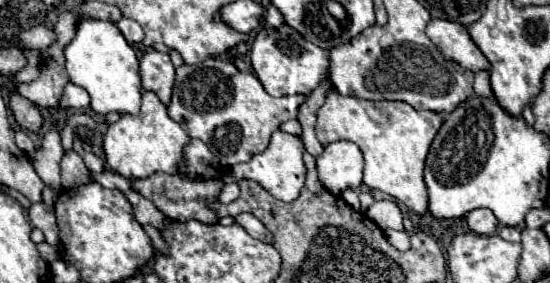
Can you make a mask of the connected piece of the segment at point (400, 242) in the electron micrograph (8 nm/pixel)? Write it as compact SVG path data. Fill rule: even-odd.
M385 230L383 232L385 238L399 250L399 252L407 252L409 250L409 234L405 230L397 232L397 230Z

